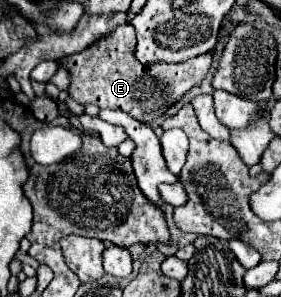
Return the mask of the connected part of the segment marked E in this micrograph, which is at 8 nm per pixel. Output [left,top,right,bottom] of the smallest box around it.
[60,25,212,123]

